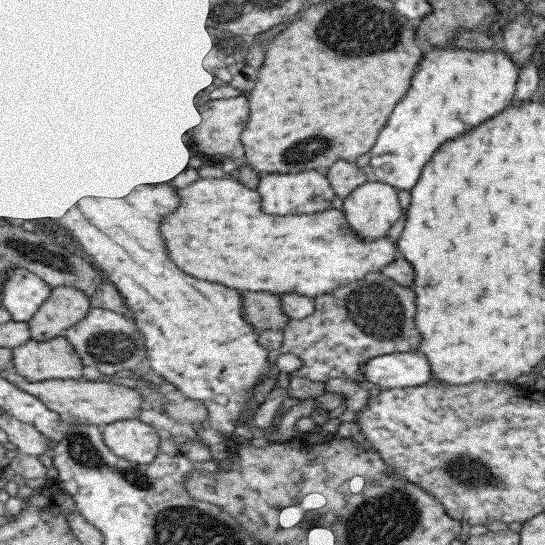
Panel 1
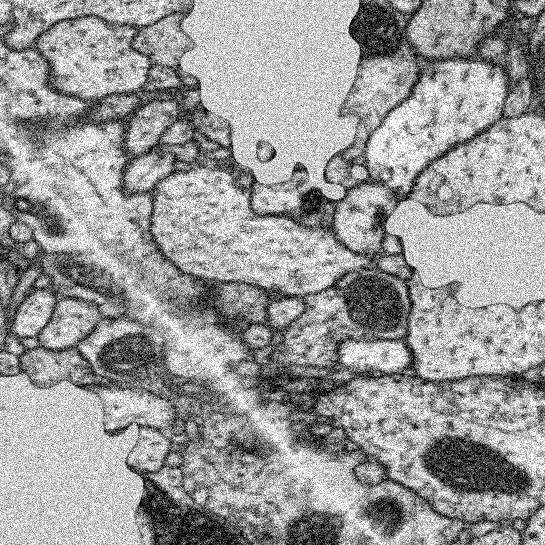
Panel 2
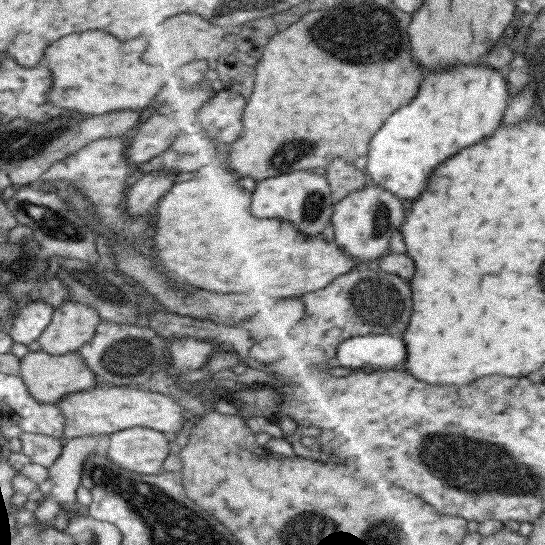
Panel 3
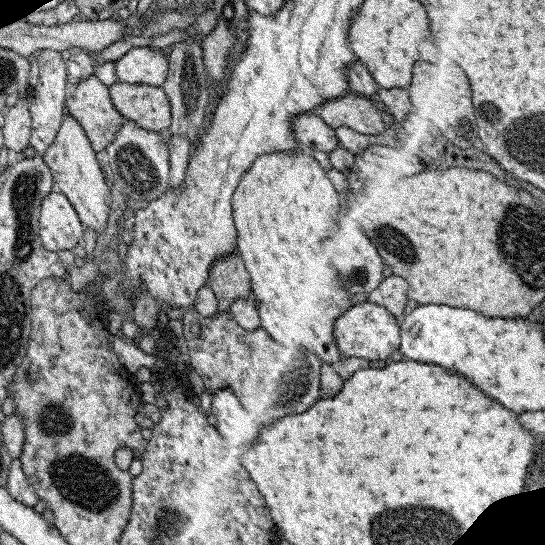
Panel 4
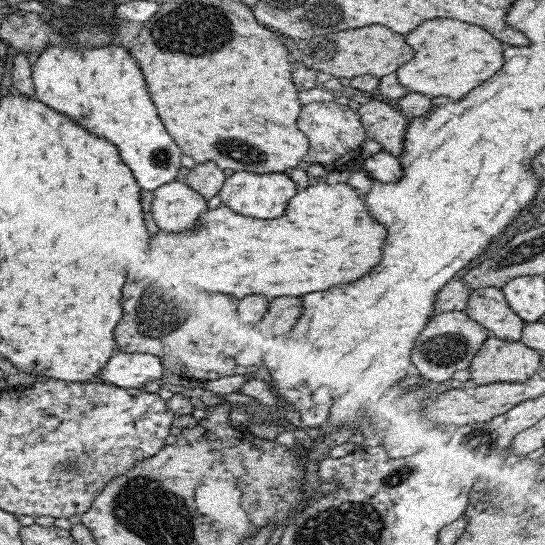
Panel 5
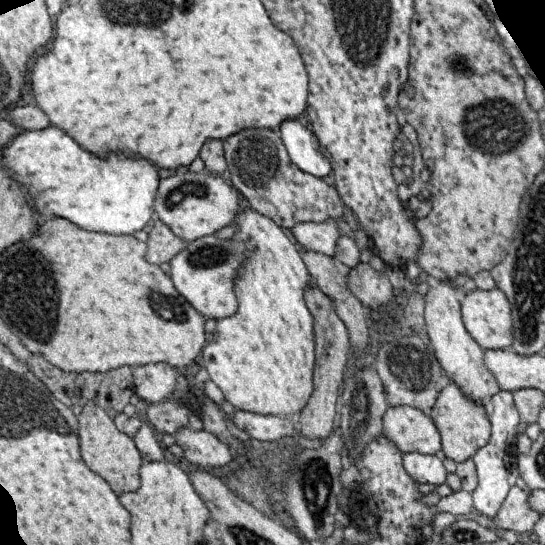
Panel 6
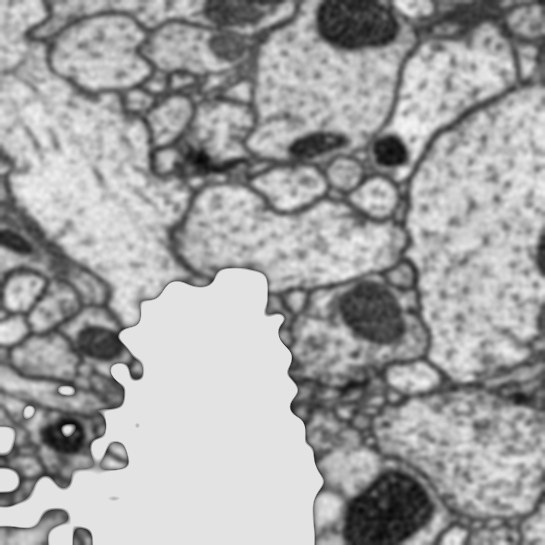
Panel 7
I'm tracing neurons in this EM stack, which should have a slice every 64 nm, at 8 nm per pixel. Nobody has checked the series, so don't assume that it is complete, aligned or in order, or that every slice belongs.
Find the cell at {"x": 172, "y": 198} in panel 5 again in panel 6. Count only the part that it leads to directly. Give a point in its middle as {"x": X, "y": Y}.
{"x": 192, "y": 205}

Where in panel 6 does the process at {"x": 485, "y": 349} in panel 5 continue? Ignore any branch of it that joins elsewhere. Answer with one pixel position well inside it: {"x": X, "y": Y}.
{"x": 465, "y": 427}

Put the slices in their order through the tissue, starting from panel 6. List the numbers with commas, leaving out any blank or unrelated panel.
6, 3, 2, 4, 1, 5, 7

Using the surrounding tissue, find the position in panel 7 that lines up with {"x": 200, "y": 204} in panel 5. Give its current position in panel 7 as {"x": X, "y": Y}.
{"x": 350, "y": 200}

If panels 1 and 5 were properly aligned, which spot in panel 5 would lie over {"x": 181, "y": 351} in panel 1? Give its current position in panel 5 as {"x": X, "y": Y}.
{"x": 368, "y": 356}

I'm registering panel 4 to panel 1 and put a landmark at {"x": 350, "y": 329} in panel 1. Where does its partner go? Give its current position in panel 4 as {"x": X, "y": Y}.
{"x": 252, "y": 373}

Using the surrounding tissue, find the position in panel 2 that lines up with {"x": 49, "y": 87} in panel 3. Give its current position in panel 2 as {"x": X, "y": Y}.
{"x": 41, "y": 75}

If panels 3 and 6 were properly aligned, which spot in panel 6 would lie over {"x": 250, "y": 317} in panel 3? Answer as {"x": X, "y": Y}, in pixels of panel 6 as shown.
{"x": 320, "y": 279}

